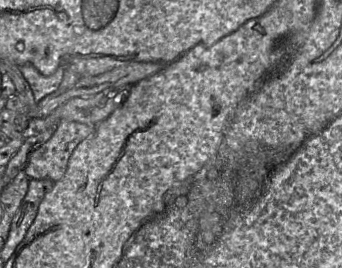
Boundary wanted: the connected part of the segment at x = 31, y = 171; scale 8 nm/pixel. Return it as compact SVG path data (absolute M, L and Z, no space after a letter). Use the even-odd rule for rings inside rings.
M60 120L53 135L34 151L24 168L30 179L58 182L67 170L68 161L80 142L89 137L95 126Z

